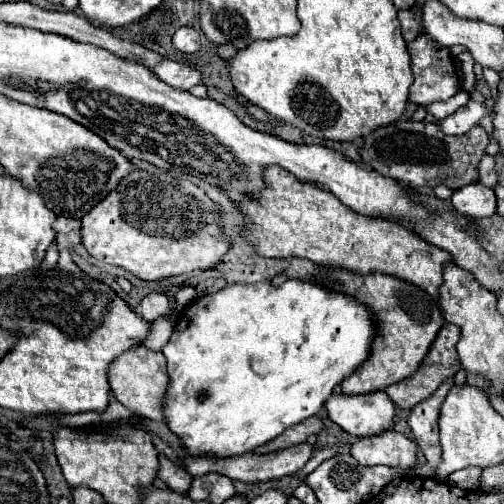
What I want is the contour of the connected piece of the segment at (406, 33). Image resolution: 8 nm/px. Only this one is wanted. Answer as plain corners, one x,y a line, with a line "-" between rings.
400,10
398,12
398,20
400,20
400,26
402,26
402,36
410,44
420,34
420,26
414,20
414,16
412,16
410,10

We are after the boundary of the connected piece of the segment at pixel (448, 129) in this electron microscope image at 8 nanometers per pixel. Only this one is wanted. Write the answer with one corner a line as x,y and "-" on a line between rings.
470,100
466,106
458,108
454,114
446,116
444,120
440,120
438,126
440,126
440,130
446,132
446,134
466,134
466,132
472,130
484,116
486,116
484,104

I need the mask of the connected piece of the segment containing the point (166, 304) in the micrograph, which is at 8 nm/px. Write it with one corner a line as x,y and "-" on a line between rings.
150,292
148,296
144,296
140,304
140,314
148,322
154,322
158,316
170,314
170,310
172,310
172,302
162,292

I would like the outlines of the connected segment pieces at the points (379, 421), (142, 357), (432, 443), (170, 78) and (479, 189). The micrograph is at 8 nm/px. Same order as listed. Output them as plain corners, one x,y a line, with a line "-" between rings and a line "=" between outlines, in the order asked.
386,392
362,396
332,394
326,402
326,410
332,422
356,438
370,438
392,430
398,416
398,406
394,406
=
136,346
126,354
118,356
110,366
110,388
116,400
120,400
128,410
136,412
148,420
164,422
164,396
168,390
168,370
162,352
148,350
146,346
=
444,382
430,398
420,402
418,406
412,408
408,416
408,424
412,428
414,440
418,448
422,448
426,456
426,466
418,468
420,476
432,476
434,468
440,464
442,454
440,454
440,438
438,438
438,416
440,416
440,406
450,392
452,382
=
164,60
160,62
154,70
152,70
160,80
164,80
166,84
180,88
180,90
190,90
196,84
202,84
202,70
188,66
188,64
180,64
174,60
=
480,182
456,190
452,194
452,204
460,214
472,218
488,218
496,214
496,194

